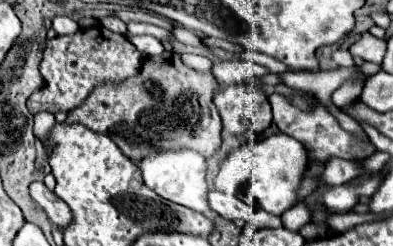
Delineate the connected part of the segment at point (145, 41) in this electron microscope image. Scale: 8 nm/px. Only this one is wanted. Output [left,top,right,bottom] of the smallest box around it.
[126,35,164,57]

